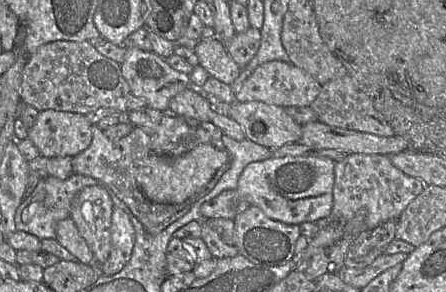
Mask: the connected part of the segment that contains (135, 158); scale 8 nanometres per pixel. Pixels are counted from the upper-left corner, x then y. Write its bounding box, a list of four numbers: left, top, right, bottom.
[72,109,230,235]

